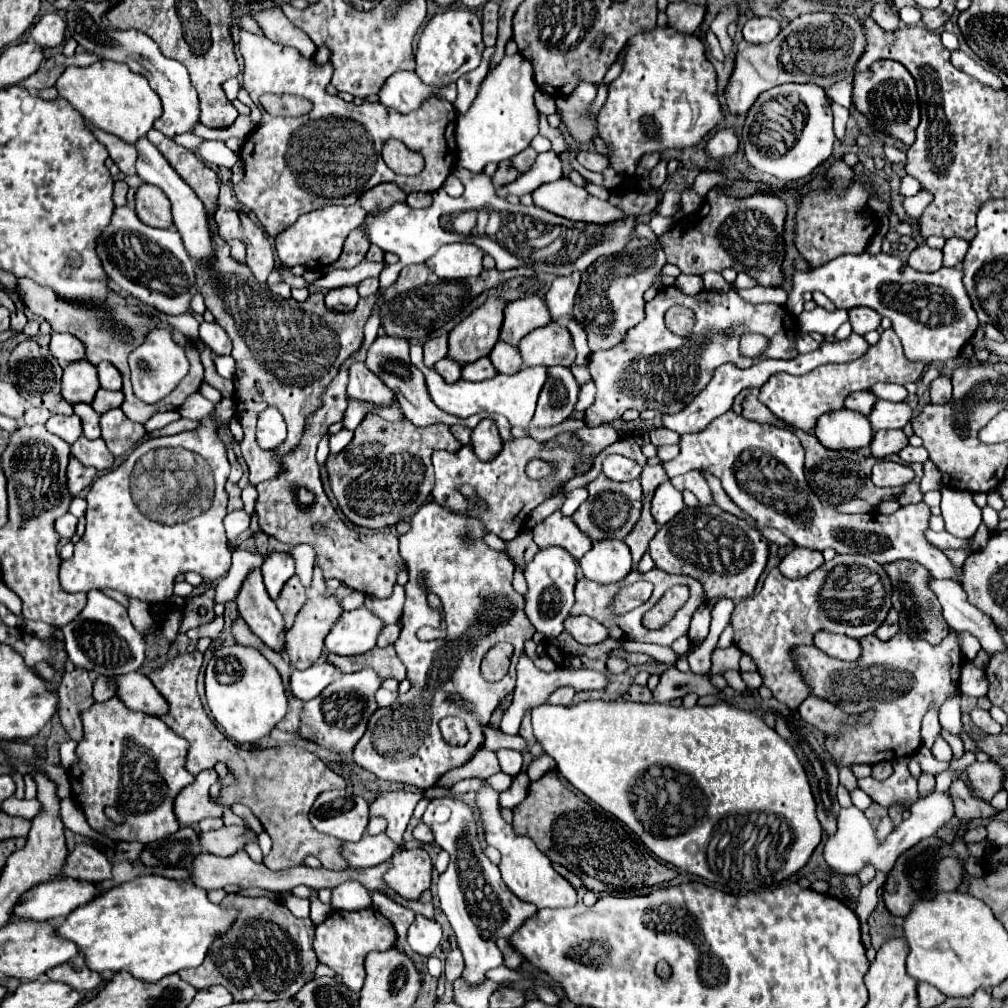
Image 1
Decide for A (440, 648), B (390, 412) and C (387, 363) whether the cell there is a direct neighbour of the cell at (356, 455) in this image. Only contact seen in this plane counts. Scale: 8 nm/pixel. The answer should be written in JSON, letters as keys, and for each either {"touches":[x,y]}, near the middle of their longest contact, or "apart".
{"A":{"touches":[419,507]},"B":{"touches":[387,419]},"C":{"touches":[425,425]}}

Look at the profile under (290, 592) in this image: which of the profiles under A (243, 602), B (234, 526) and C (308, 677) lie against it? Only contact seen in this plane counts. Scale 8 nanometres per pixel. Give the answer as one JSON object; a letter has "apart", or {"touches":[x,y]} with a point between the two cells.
{"A":{"touches":[281,614]},"B":"apart","C":"apart"}

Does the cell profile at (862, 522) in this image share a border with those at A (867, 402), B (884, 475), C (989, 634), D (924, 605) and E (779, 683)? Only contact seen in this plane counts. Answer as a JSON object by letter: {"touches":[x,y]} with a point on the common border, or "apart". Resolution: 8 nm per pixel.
{"A":"apart","B":"apart","C":{"touches":[947,579]},"D":{"touches":[914,561]},"E":{"touches":[864,555]}}

